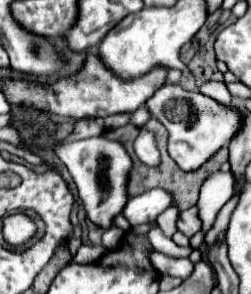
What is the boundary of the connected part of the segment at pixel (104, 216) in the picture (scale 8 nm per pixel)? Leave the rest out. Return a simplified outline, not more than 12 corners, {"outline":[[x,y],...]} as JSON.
{"outline":[[98,134],[62,146],[88,218],[110,228],[132,160]]}

